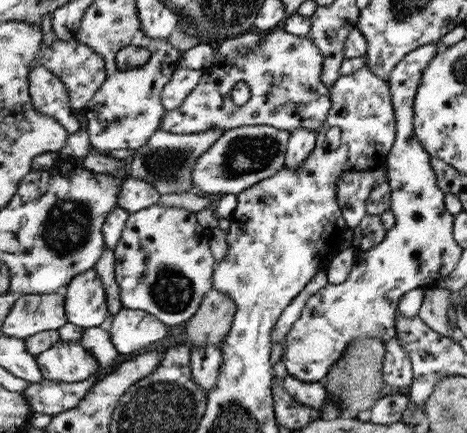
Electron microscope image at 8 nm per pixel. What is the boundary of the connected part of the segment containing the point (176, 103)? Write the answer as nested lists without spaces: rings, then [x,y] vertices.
[[[178,65],[171,80],[163,88],[163,105],[164,109],[173,111],[180,107],[181,104],[190,95],[192,89],[203,77],[203,70],[188,69]]]

